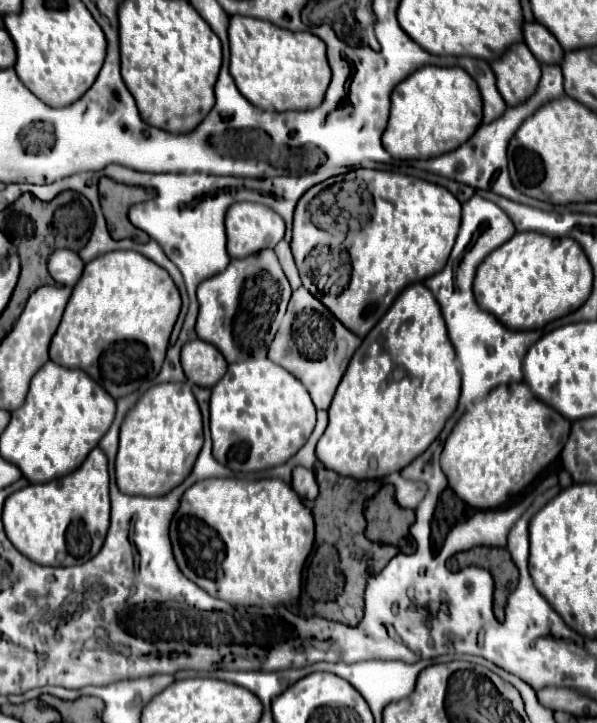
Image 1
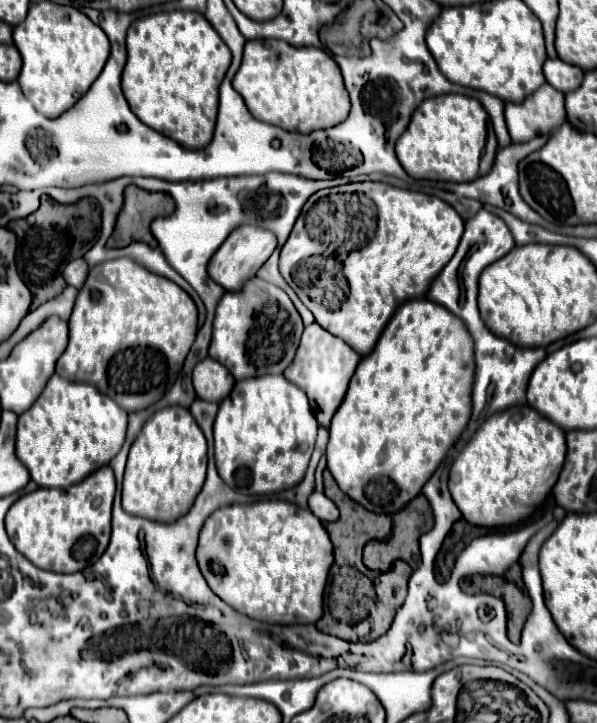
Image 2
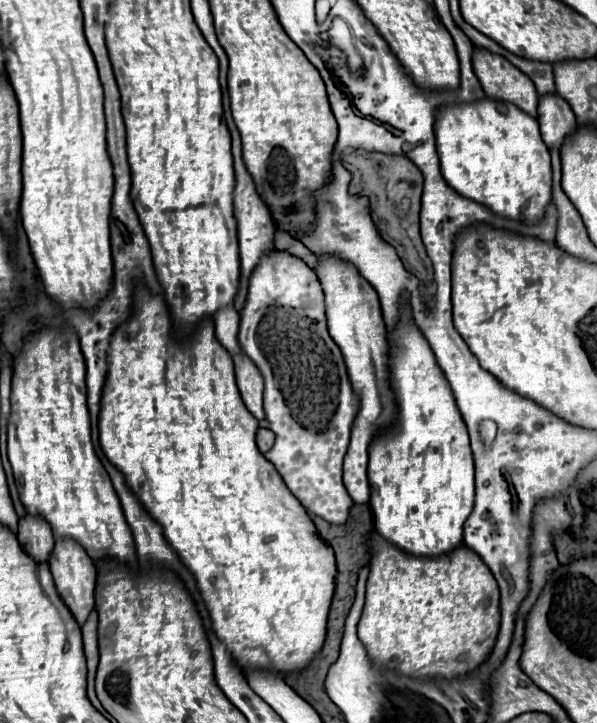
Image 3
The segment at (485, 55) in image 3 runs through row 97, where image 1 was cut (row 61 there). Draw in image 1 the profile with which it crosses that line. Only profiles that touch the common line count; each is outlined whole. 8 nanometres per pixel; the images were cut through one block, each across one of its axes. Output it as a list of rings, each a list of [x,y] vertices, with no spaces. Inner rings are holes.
[[[524,42],[512,44],[498,60],[490,62],[496,86],[508,106],[516,106],[536,90],[540,80],[540,62]]]

